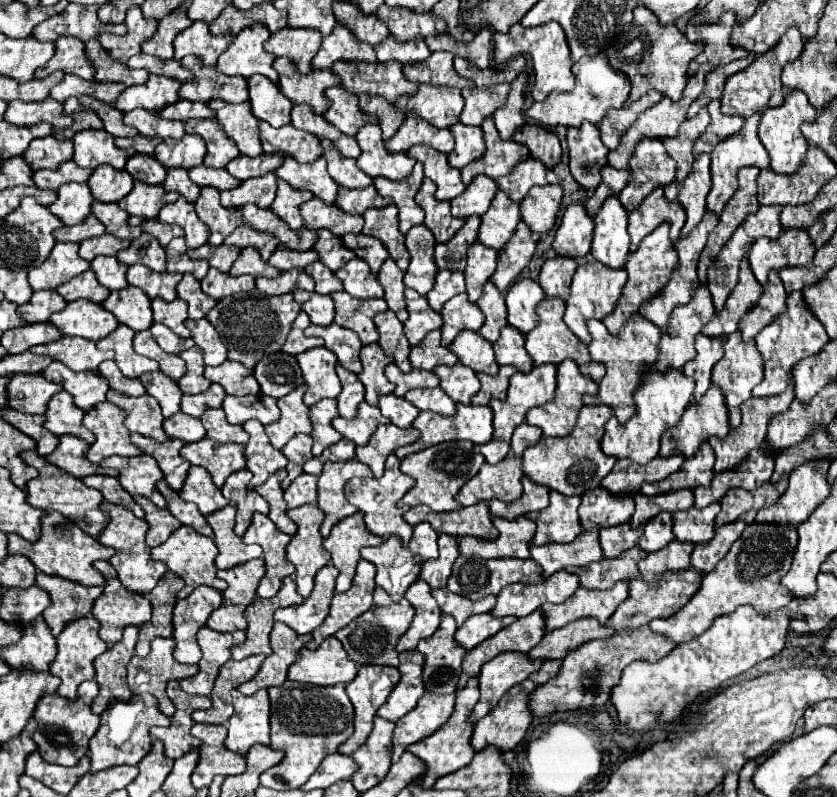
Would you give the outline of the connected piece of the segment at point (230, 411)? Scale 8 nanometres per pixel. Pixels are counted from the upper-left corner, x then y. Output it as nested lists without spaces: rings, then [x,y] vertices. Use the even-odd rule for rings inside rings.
[[[261,393],[245,395],[245,397],[225,397],[223,411],[231,425],[243,425],[249,419],[257,419],[263,425],[277,421],[279,409],[275,399],[269,399]]]

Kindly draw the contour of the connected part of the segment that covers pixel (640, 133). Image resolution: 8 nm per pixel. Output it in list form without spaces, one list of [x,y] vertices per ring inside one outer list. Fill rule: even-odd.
[[[709,63],[699,67],[699,71],[687,81],[685,91],[683,91],[683,97],[681,97],[679,103],[673,103],[671,99],[663,97],[661,103],[657,103],[655,107],[643,111],[643,113],[639,115],[639,119],[623,133],[619,147],[617,147],[615,151],[609,151],[609,155],[607,155],[609,165],[615,167],[615,169],[625,169],[625,171],[629,171],[629,159],[631,159],[631,155],[633,155],[633,151],[635,151],[635,145],[637,145],[641,139],[665,139],[665,137],[677,135],[677,127],[687,119],[687,109],[689,109],[689,105],[691,105],[691,103],[701,95],[701,91],[705,89],[705,75],[707,75],[711,69],[713,69],[713,65],[709,65]]]

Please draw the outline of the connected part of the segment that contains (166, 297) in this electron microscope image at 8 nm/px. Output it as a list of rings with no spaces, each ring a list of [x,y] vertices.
[[[131,265],[127,269],[127,283],[143,289],[149,299],[161,297],[163,301],[171,303],[177,299],[177,283],[181,281],[179,273],[155,273],[143,265]]]

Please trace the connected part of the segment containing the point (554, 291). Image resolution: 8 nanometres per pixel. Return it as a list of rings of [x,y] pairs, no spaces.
[[[553,257],[547,259],[541,267],[539,273],[539,285],[545,291],[547,299],[569,299],[569,285],[573,279],[573,273],[577,271],[577,267],[581,265],[581,261],[577,259],[565,259],[565,257]]]

